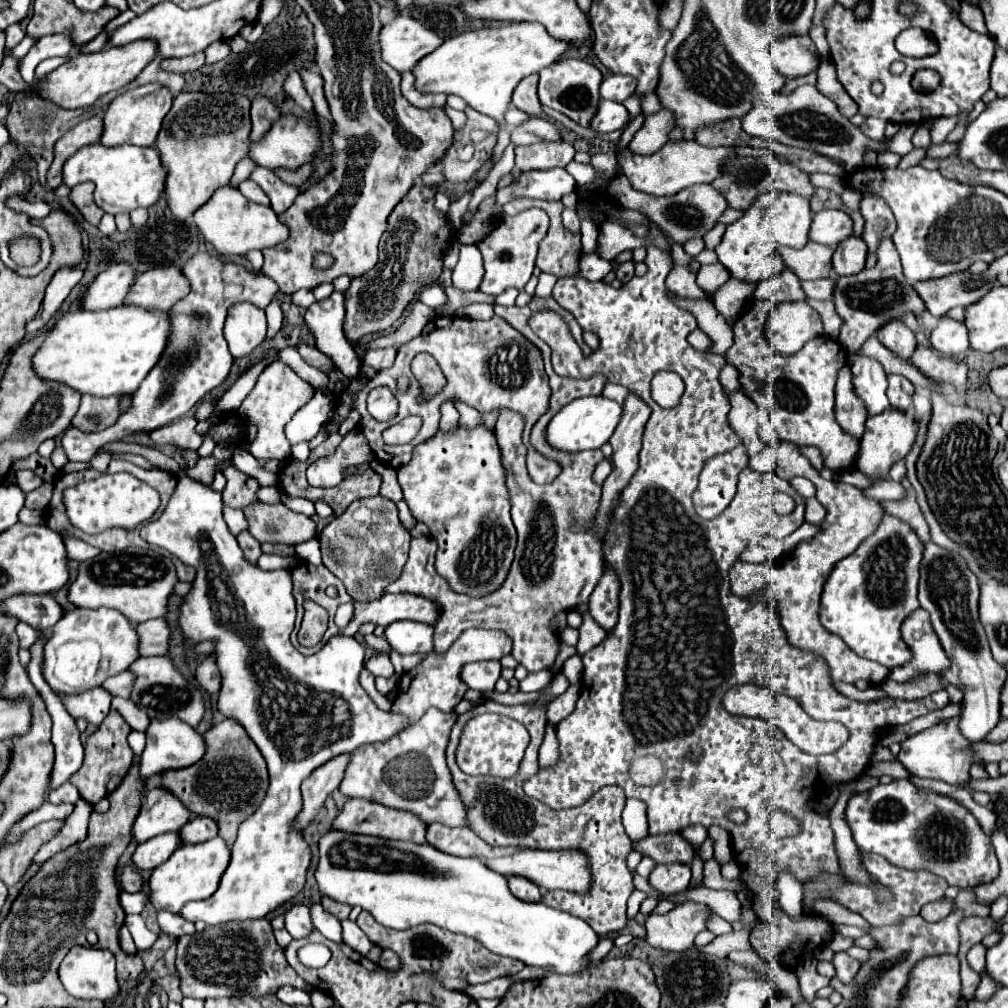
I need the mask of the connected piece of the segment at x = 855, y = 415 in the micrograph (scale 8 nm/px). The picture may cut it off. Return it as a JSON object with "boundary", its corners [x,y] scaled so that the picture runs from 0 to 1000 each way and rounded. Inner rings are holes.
{"boundary":[[[835,364],[829,380],[829,418],[839,426],[839,430],[847,430],[847,434],[855,436],[859,406],[857,400],[847,392],[845,386],[845,370],[843,364]]]}

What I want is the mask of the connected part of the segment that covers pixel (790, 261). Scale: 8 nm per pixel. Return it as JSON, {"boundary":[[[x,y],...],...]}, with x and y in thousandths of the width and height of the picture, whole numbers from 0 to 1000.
{"boundary":[[[804,239],[796,247],[776,245],[772,249],[780,259],[780,265],[792,273],[794,279],[810,279],[817,277],[825,271],[825,251],[827,247],[821,243],[813,243]]]}

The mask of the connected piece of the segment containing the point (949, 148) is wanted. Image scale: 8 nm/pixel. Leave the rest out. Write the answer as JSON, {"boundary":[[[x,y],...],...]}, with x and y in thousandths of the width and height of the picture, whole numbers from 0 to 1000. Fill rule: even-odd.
{"boundary":[[[933,142],[933,144],[923,144],[919,156],[929,156],[929,158],[937,158],[940,154],[948,152],[948,144],[946,142]]]}

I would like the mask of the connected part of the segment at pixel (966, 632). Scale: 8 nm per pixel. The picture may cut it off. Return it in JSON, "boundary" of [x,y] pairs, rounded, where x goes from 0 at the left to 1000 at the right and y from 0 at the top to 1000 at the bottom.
{"boundary":[[[925,537],[917,539],[917,553],[913,559],[913,602],[923,608],[925,620],[944,660],[937,666],[937,674],[954,684],[954,705],[950,709],[950,723],[960,735],[976,733],[992,711],[992,684],[998,666],[982,648],[976,622],[970,616],[970,574],[960,564],[952,549],[937,545]]]}

